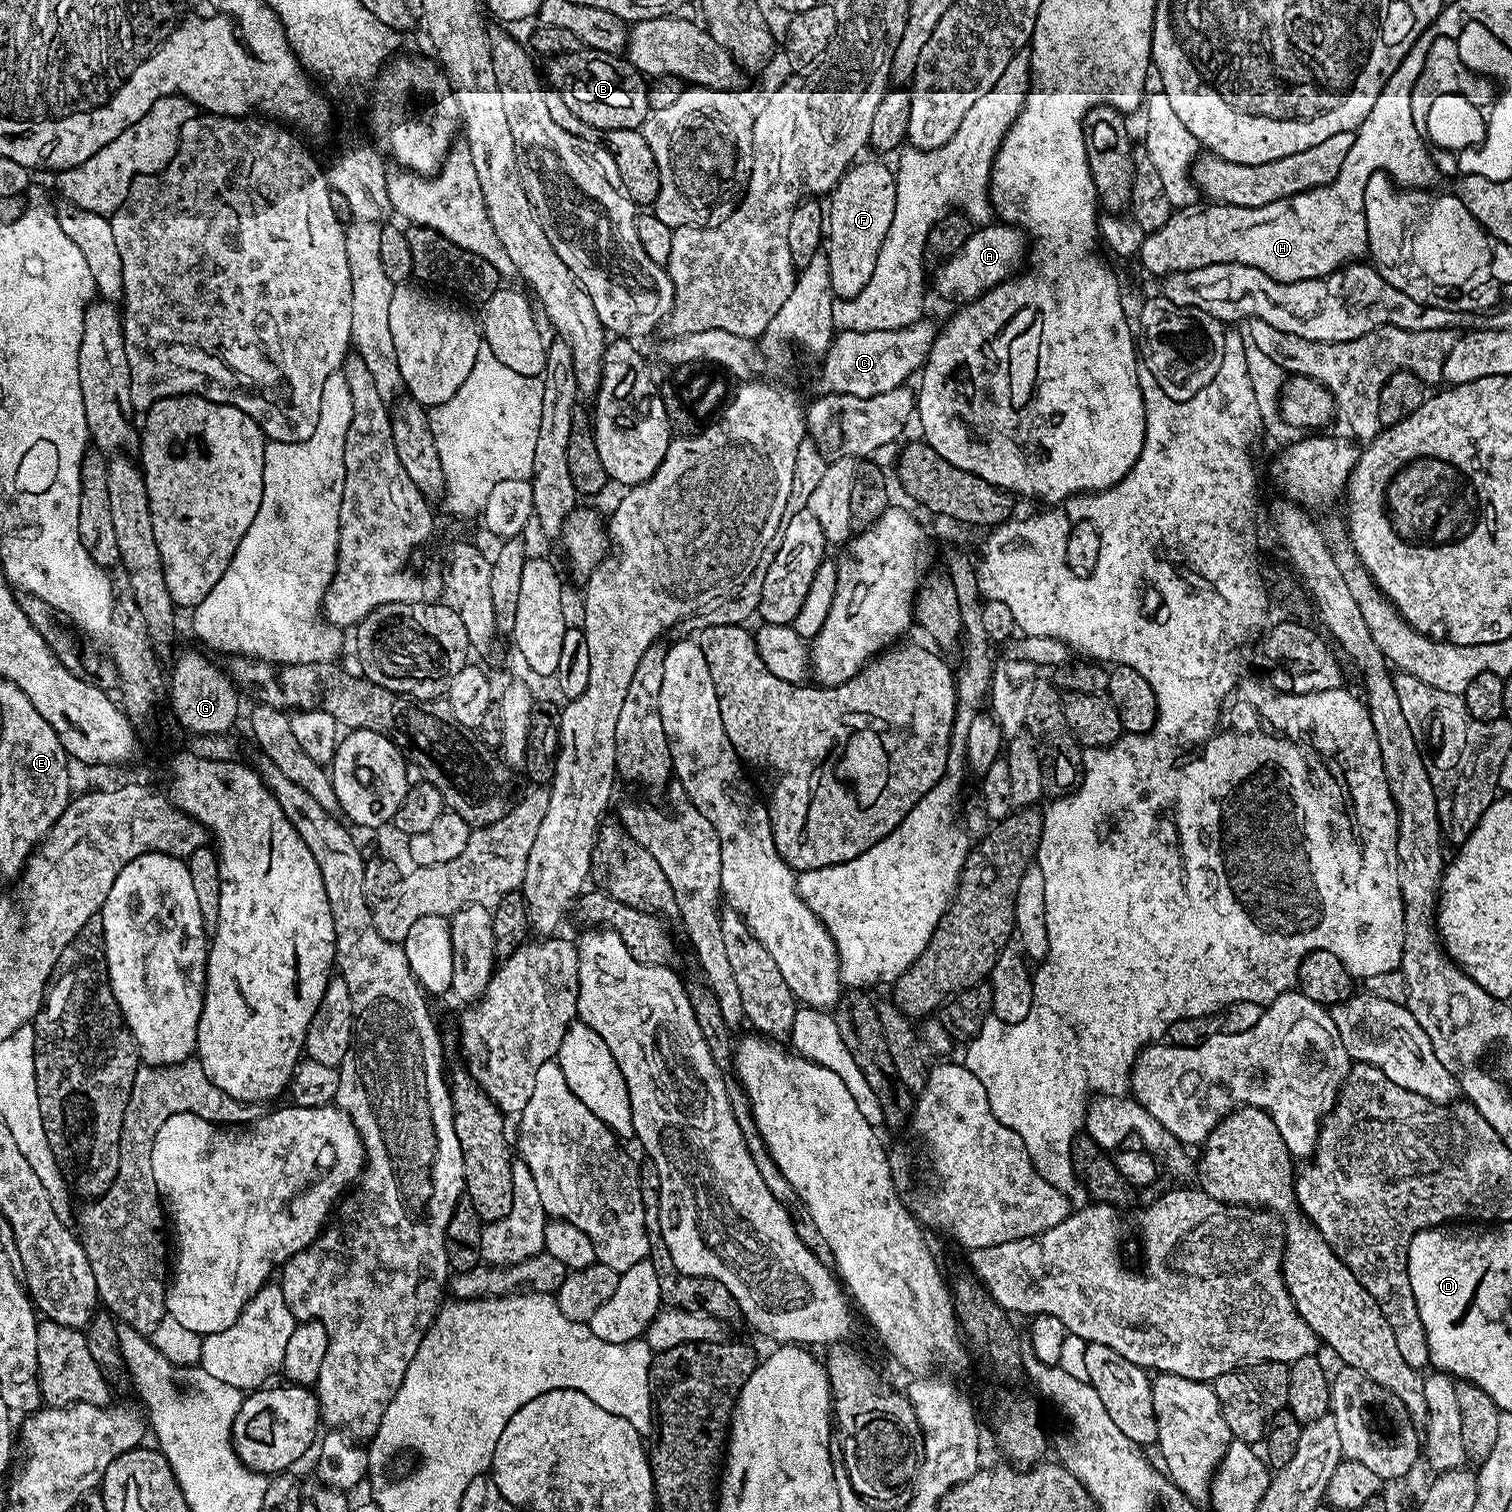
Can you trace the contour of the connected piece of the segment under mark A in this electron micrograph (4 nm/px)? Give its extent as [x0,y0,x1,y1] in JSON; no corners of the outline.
[936,222,1026,306]

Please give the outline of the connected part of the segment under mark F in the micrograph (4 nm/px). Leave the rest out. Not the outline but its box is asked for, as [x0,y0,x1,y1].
[826,160,896,300]

